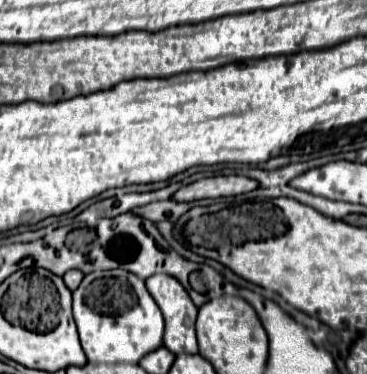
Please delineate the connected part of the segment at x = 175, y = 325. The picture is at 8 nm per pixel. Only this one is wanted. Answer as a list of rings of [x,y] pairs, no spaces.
[[[153,274],[147,278],[147,290],[161,308],[164,318],[165,328],[163,334],[163,343],[165,350],[171,350],[173,354],[187,352],[187,354],[197,354],[197,338],[195,338],[195,318],[197,318],[197,306],[189,298],[187,290],[177,282],[177,278],[169,274]]]

